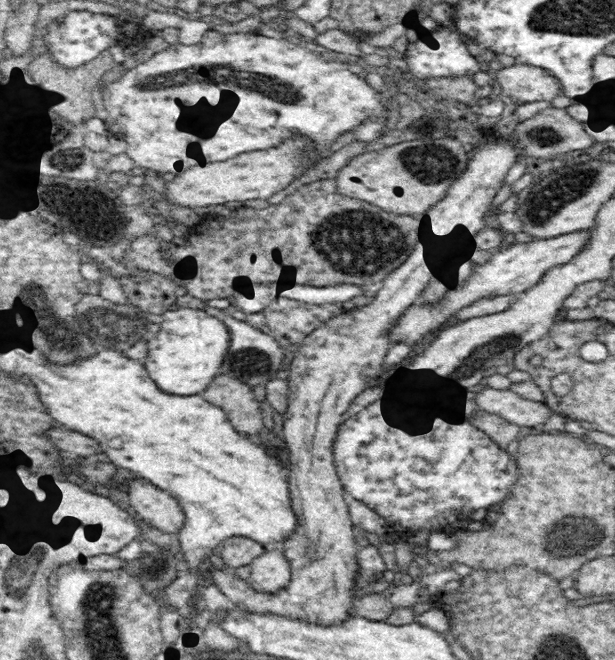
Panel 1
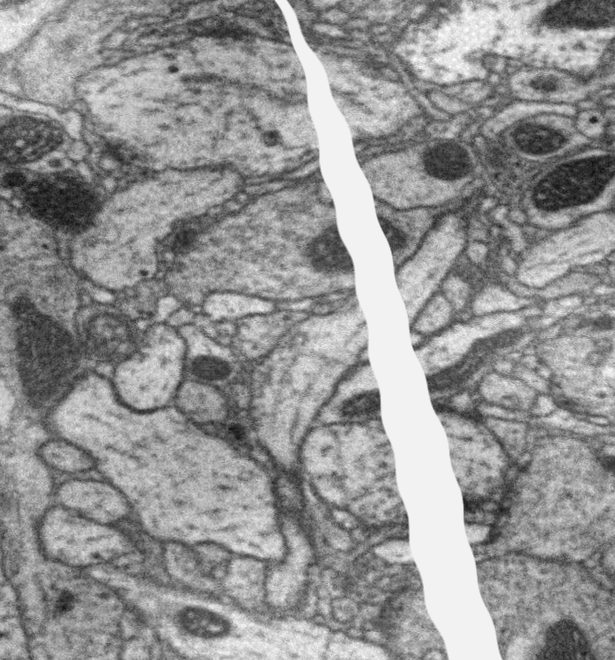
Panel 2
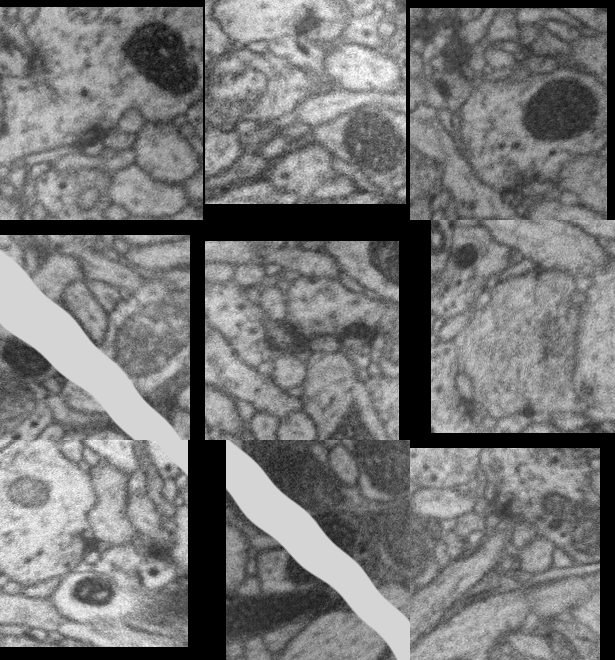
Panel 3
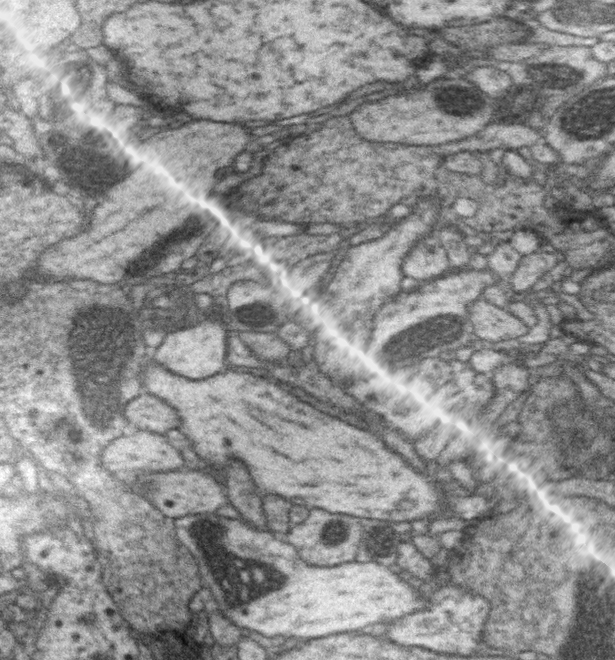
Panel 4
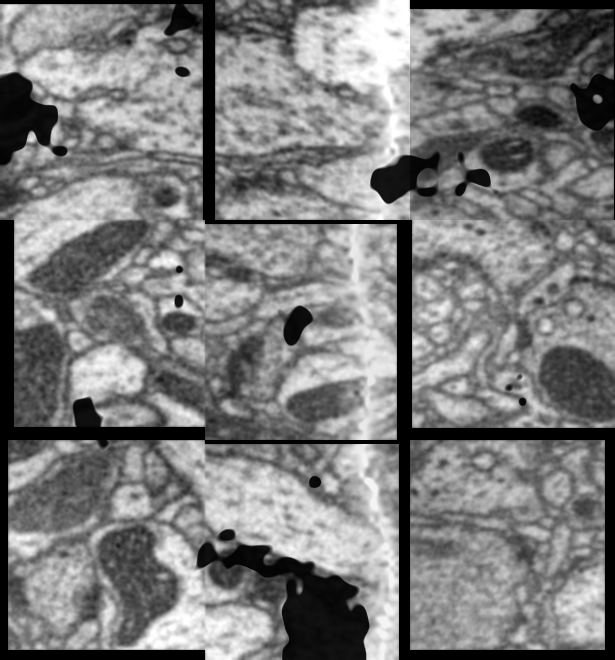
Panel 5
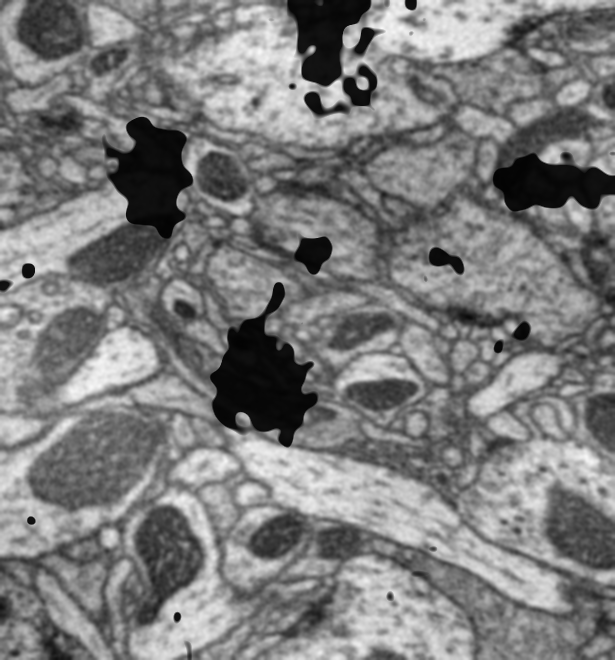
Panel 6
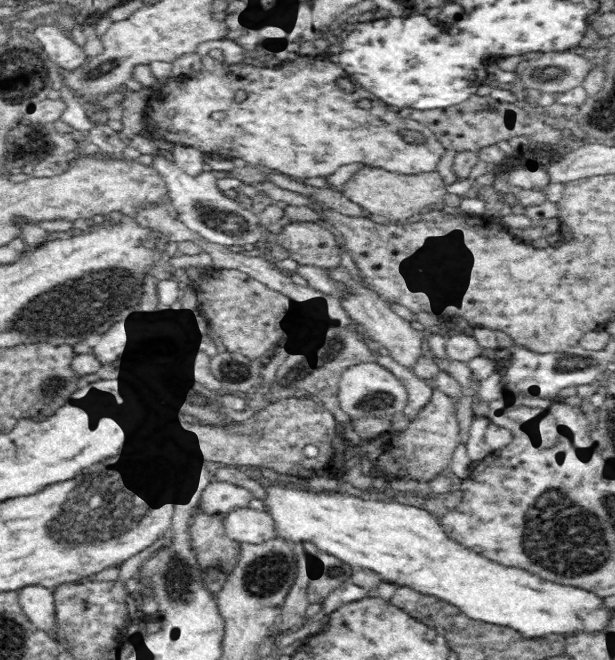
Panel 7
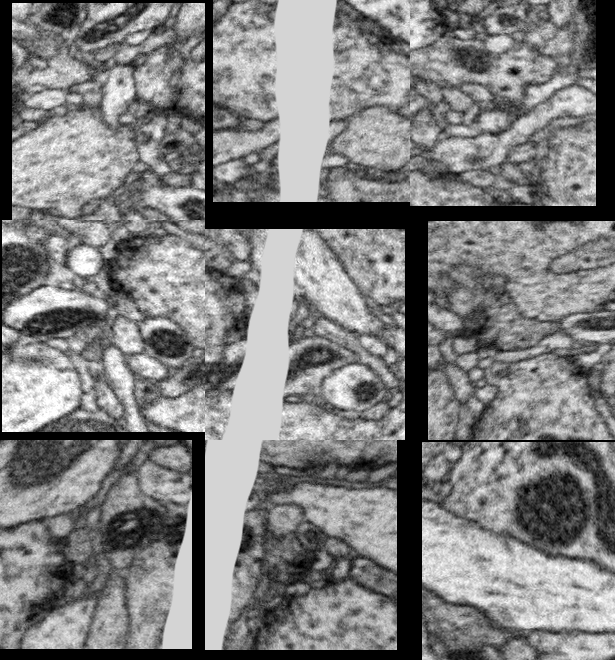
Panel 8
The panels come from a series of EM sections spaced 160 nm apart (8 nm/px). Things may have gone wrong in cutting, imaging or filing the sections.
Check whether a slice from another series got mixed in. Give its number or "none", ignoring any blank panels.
3

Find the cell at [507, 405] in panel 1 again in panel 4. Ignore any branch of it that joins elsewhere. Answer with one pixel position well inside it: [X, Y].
[493, 324]

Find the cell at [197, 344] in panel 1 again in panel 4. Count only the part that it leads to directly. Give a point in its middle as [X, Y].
[197, 353]

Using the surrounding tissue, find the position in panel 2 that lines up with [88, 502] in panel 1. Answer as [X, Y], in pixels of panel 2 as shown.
[57, 513]

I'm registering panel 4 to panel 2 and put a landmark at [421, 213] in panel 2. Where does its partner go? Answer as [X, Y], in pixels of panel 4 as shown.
[426, 147]

